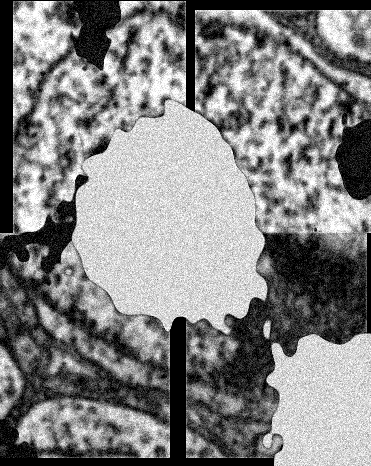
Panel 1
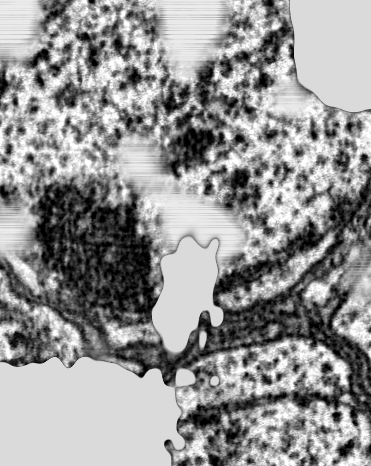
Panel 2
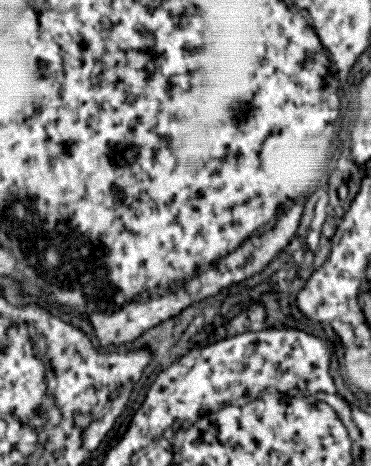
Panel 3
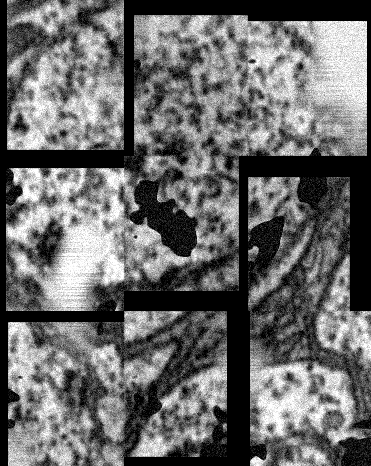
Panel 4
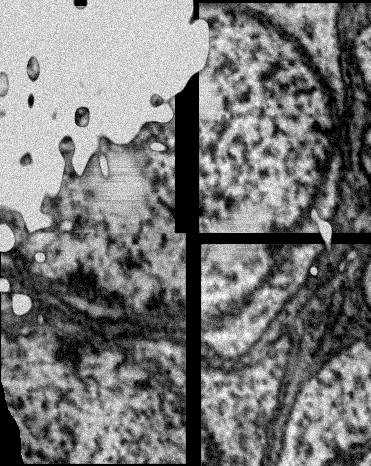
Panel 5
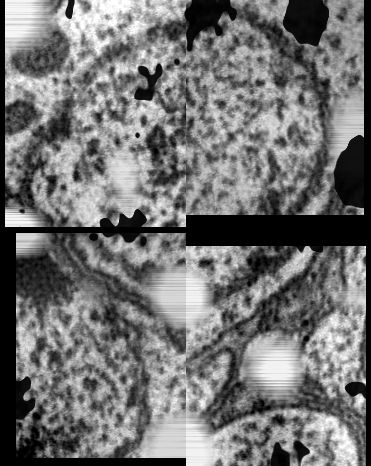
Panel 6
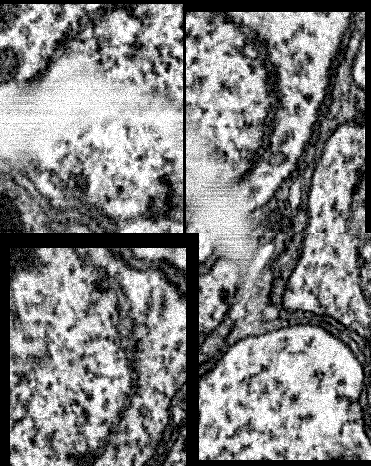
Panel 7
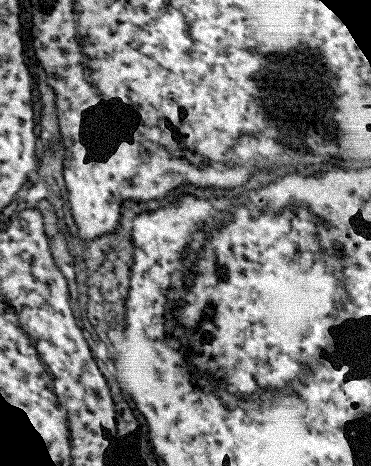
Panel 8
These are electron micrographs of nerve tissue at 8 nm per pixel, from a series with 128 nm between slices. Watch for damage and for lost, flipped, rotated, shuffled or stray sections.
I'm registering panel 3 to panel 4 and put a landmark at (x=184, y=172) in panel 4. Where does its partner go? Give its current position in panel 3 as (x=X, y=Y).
(x=170, y=165)

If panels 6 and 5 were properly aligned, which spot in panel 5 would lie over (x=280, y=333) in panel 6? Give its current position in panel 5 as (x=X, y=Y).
(x=331, y=276)

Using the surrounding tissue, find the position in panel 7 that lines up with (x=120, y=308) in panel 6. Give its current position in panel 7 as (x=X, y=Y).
(x=91, y=277)

